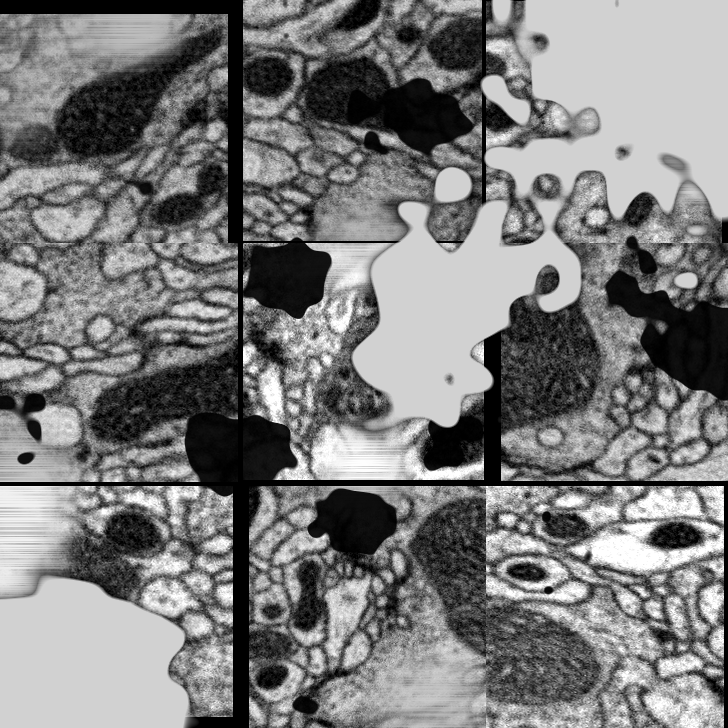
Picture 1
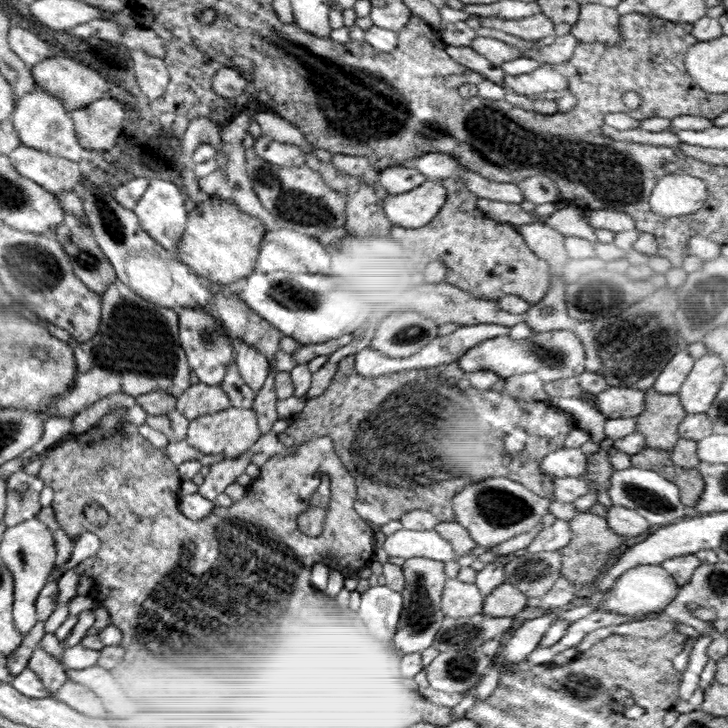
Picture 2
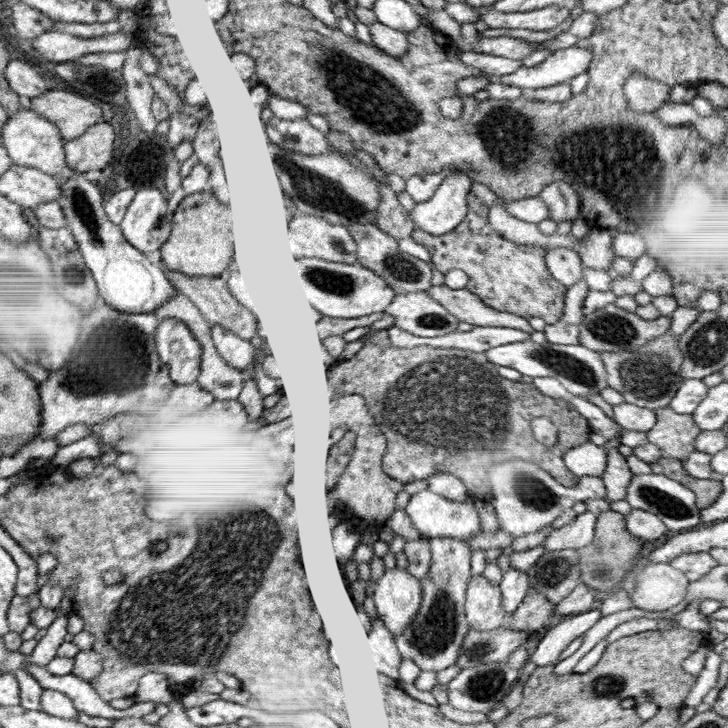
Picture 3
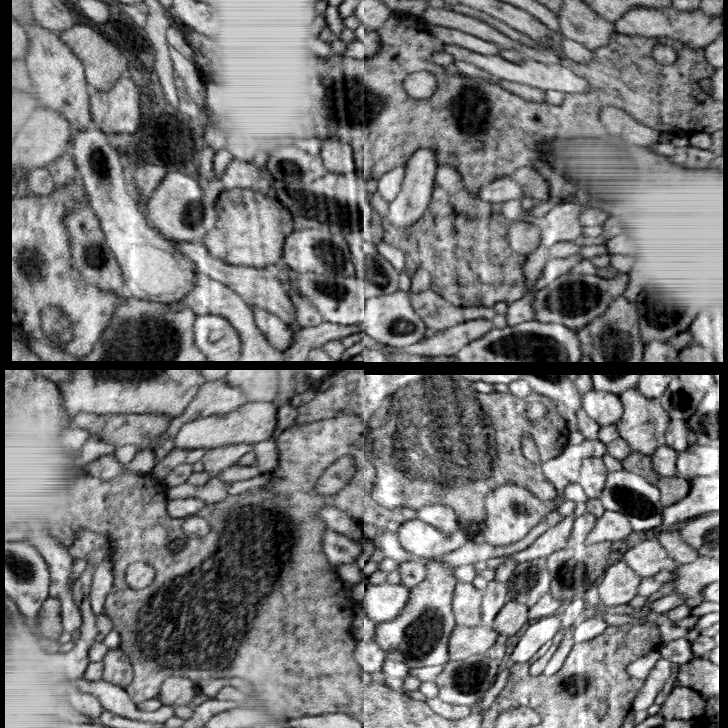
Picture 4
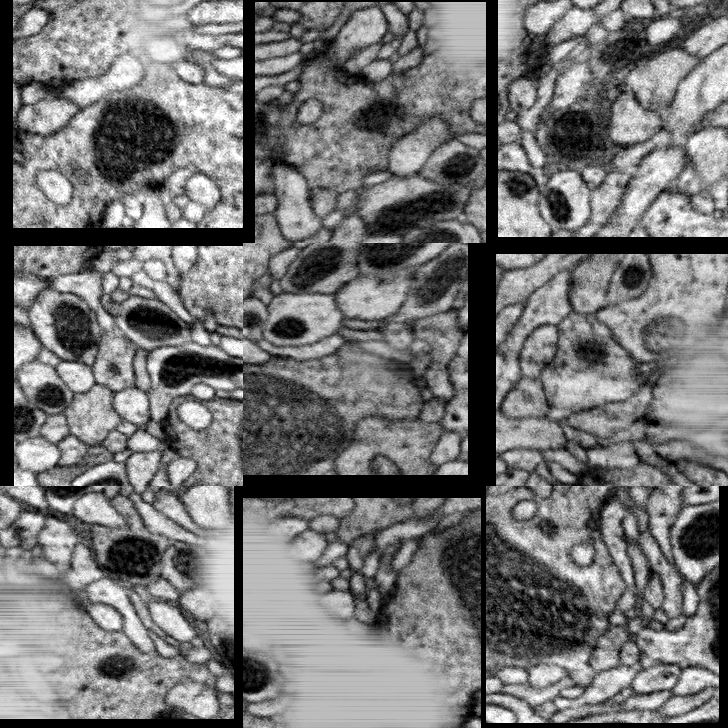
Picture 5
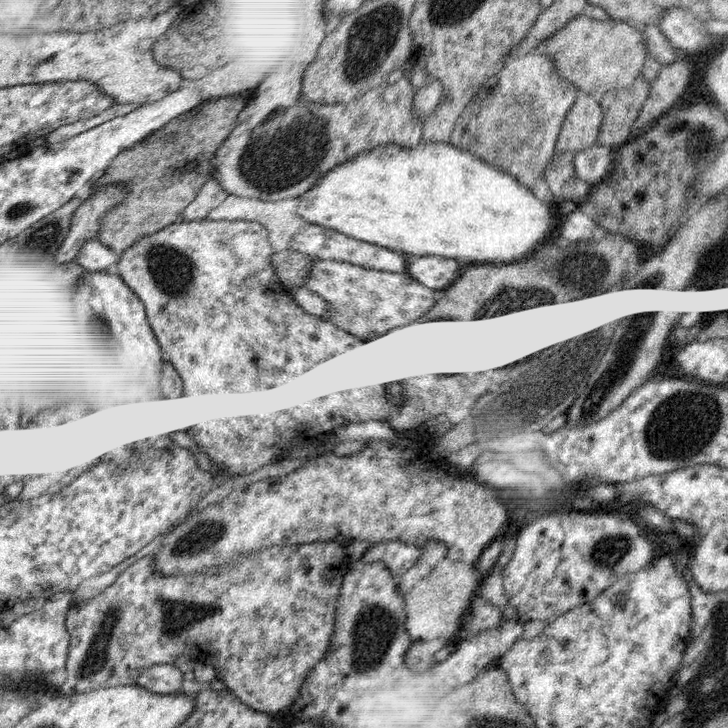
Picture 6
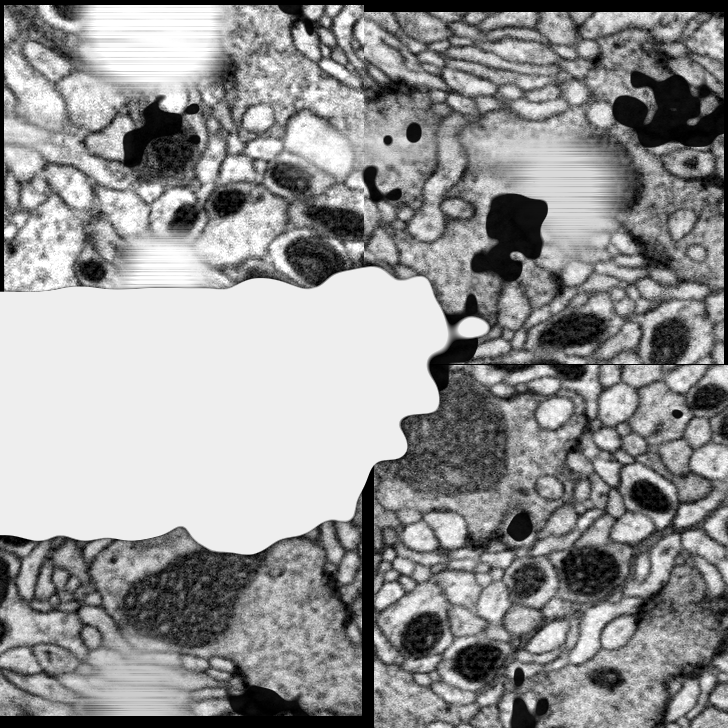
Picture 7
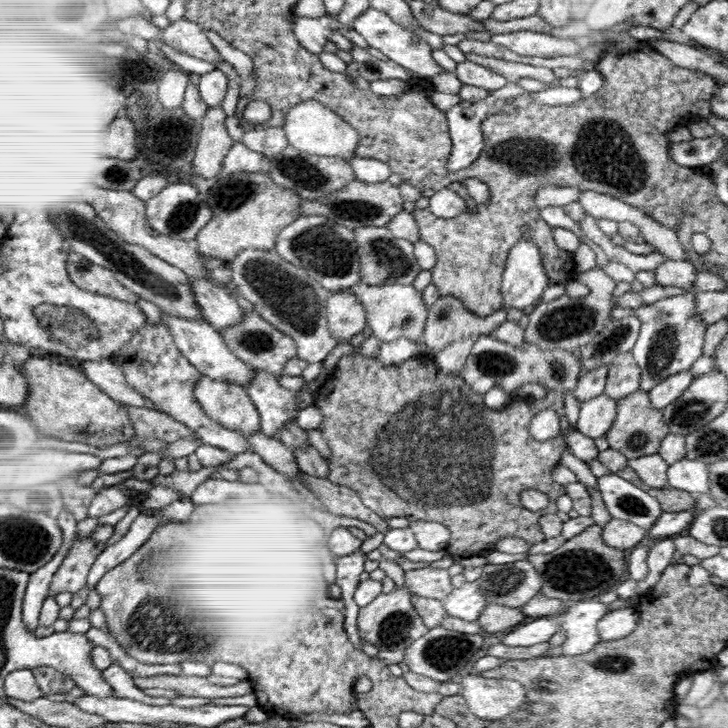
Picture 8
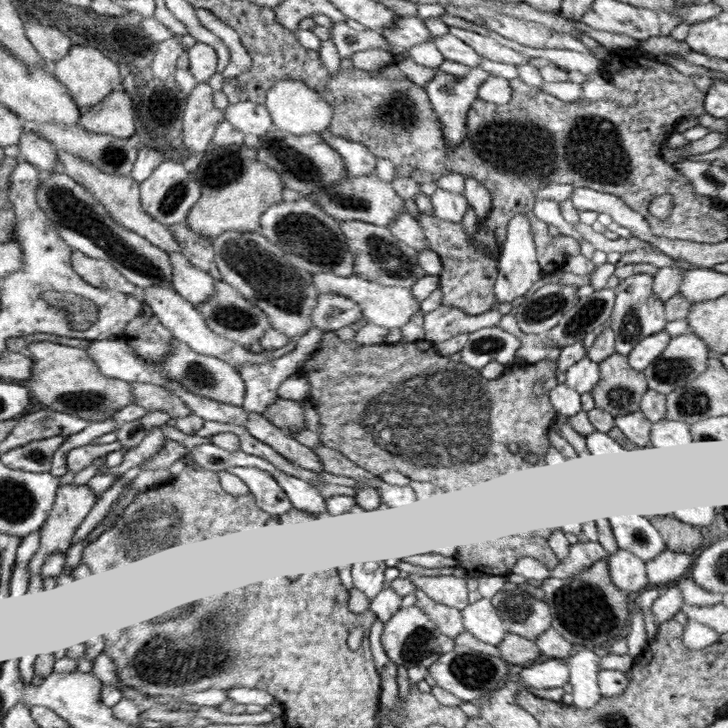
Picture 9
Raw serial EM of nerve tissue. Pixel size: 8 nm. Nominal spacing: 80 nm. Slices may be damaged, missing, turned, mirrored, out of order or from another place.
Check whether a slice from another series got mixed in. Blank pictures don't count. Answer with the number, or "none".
6

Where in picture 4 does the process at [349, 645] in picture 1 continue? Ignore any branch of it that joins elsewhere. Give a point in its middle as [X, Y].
[364, 657]

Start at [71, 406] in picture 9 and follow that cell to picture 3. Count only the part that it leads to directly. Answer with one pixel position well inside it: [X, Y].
[3, 412]

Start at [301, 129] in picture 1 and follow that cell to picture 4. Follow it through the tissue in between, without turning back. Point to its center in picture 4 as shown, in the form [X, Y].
[213, 399]

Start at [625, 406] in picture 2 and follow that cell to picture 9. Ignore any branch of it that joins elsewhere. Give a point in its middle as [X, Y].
[583, 377]

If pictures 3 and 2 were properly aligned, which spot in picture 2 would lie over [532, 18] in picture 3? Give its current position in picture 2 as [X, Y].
[516, 28]

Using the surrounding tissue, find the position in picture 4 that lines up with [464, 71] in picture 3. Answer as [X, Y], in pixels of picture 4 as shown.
[435, 43]

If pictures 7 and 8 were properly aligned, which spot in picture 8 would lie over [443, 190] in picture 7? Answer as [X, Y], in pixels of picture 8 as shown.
[459, 169]

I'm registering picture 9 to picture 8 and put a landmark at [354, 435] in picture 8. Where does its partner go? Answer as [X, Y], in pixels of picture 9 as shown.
[341, 401]

